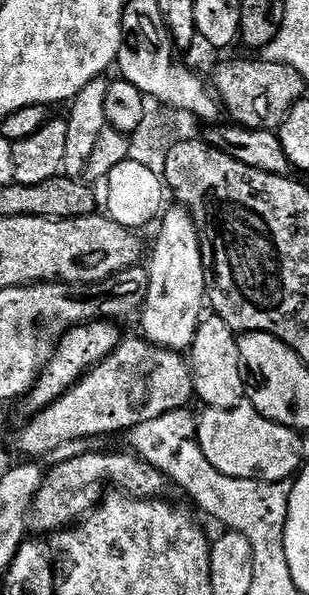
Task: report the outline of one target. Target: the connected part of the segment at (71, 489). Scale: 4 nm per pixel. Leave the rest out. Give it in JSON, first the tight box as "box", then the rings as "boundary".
{"box":[29,453,168,532],"boundary":[[[125,453],[82,454],[79,458],[66,458],[59,466],[47,469],[42,479],[42,487],[34,497],[29,529],[57,532],[75,525],[102,501],[107,488],[139,500],[154,500],[165,495],[162,493],[168,487],[168,479],[133,453]]]}

